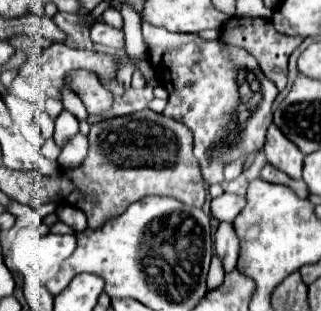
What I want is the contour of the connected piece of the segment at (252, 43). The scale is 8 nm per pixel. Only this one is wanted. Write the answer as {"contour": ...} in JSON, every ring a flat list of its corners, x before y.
{"contour":[[232,16,220,30,220,42,228,46,238,46,250,52,258,66,262,68,264,76,276,84,278,90,286,88,286,74,288,74,288,56,302,44,300,36,284,36,274,30,274,24,266,18,244,18,244,16]]}

